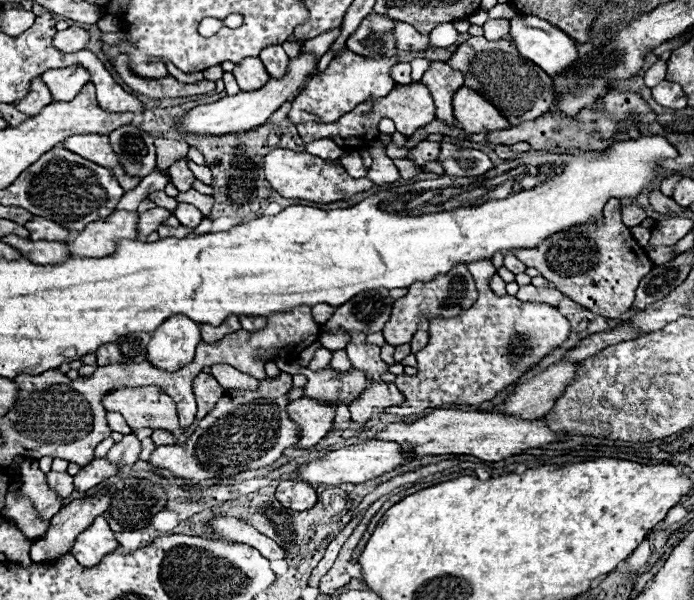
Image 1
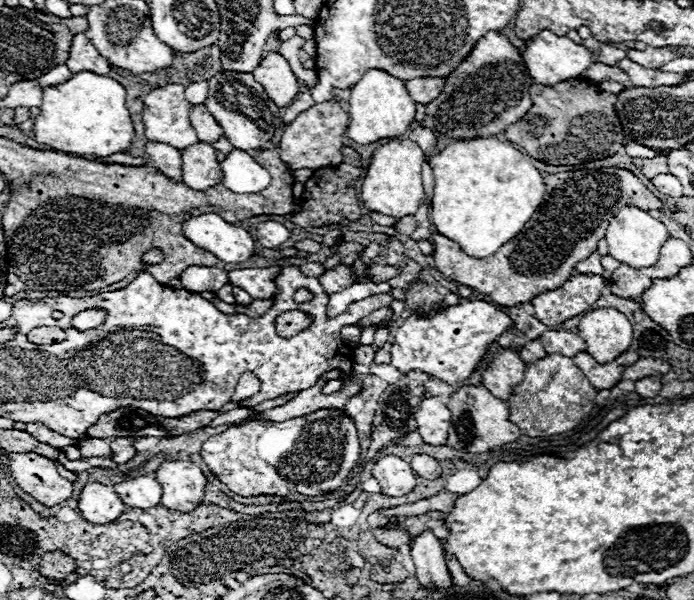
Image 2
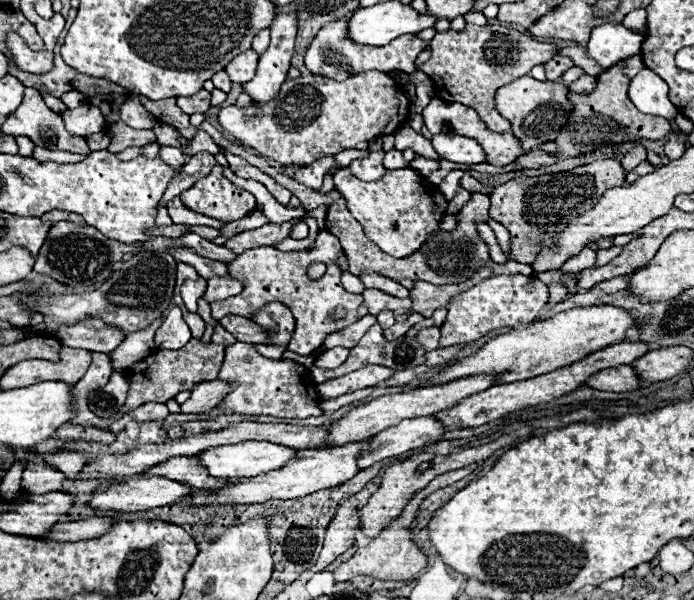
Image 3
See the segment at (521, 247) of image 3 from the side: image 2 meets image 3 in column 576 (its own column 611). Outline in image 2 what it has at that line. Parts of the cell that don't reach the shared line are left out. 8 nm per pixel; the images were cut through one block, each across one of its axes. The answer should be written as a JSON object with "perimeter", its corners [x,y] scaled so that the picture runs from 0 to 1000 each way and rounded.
{"perimeter":[[[862,280],[862,283],[827,283],[827,287],[793,290],[784,297],[784,307],[787,307],[784,333],[781,333],[778,347],[767,357],[767,367],[761,367],[761,373],[755,373],[755,383],[749,383],[746,393],[741,393],[732,407],[726,407],[715,423],[709,423],[703,430],[671,427],[671,420],[654,400],[646,400],[643,393],[634,393],[631,387],[625,387],[622,407],[628,410],[625,418],[628,450],[634,450],[640,460],[646,460],[674,480],[683,480],[692,490],[706,493],[720,510],[738,513],[744,507],[764,503],[769,493],[775,493],[781,487],[807,480],[824,460],[827,443],[833,437],[844,433],[859,417],[862,400],[867,400],[873,393],[873,377],[876,377],[879,363],[896,343],[911,340],[911,343],[922,343],[925,350],[951,350],[954,347],[954,337],[925,307],[925,300],[899,280]]]}

